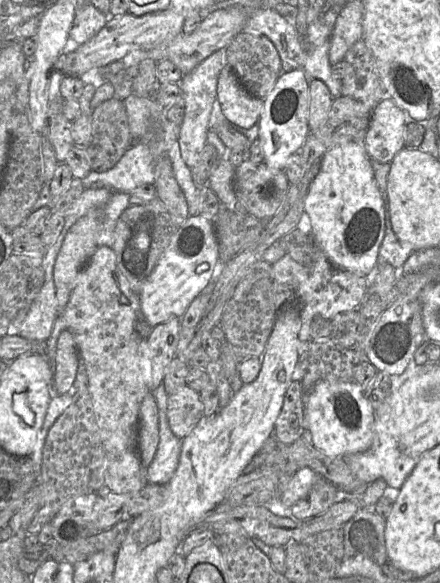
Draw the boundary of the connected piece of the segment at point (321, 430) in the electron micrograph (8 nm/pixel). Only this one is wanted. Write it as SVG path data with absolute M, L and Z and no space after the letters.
M319 382L304 395L305 429L309 432L310 443L331 459L341 459L367 451L373 441L375 409L359 390L355 382Z

